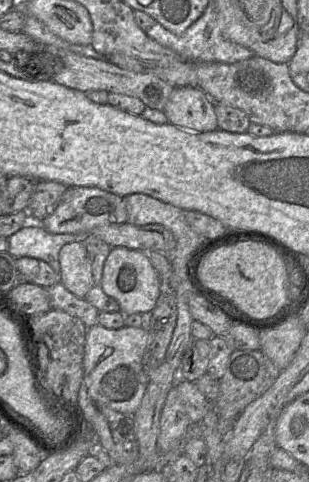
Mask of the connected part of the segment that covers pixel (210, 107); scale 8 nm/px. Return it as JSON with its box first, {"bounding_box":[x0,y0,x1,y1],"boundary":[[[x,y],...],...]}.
{"bounding_box":[162,86,218,132],"boundary":[[[197,86],[175,87],[162,111],[169,123],[189,132],[218,129],[215,102]]]}

